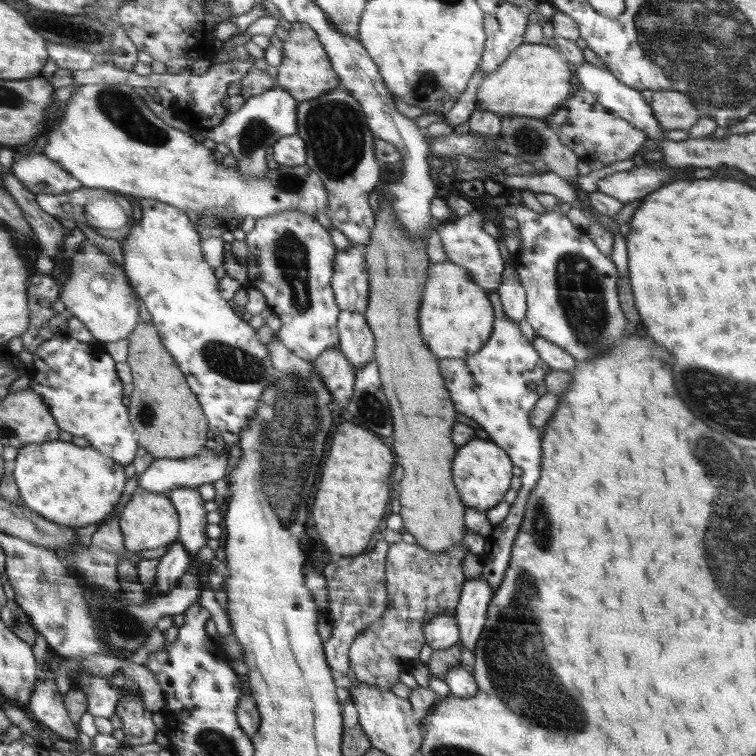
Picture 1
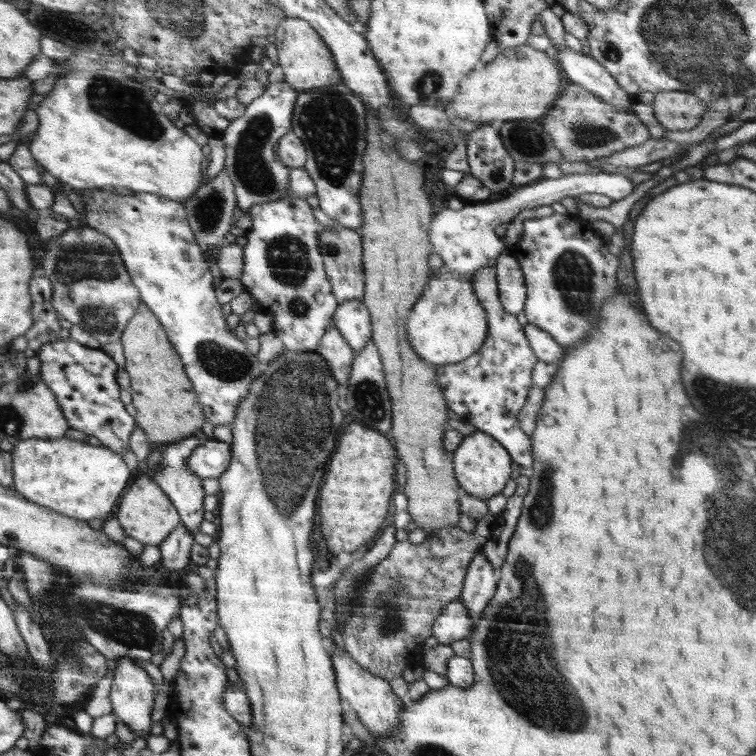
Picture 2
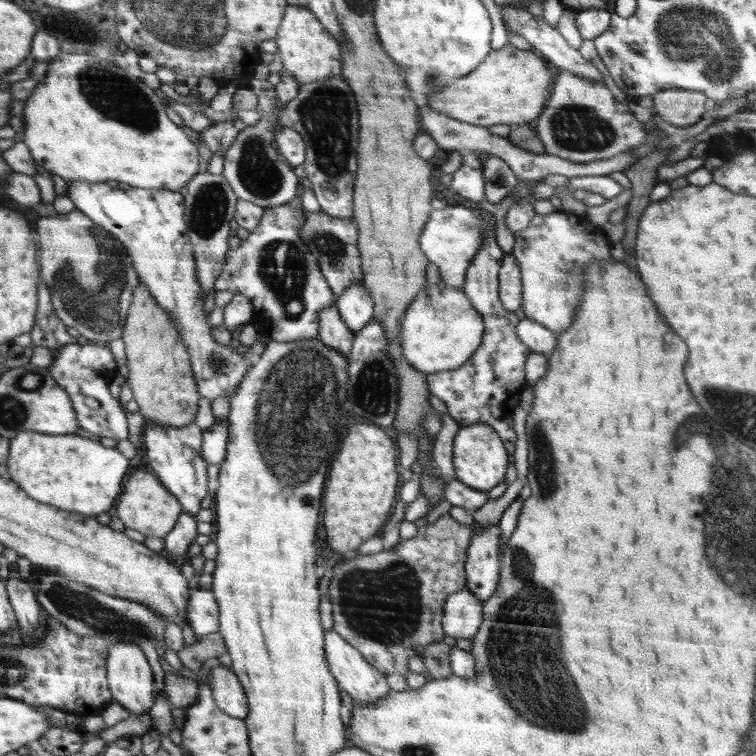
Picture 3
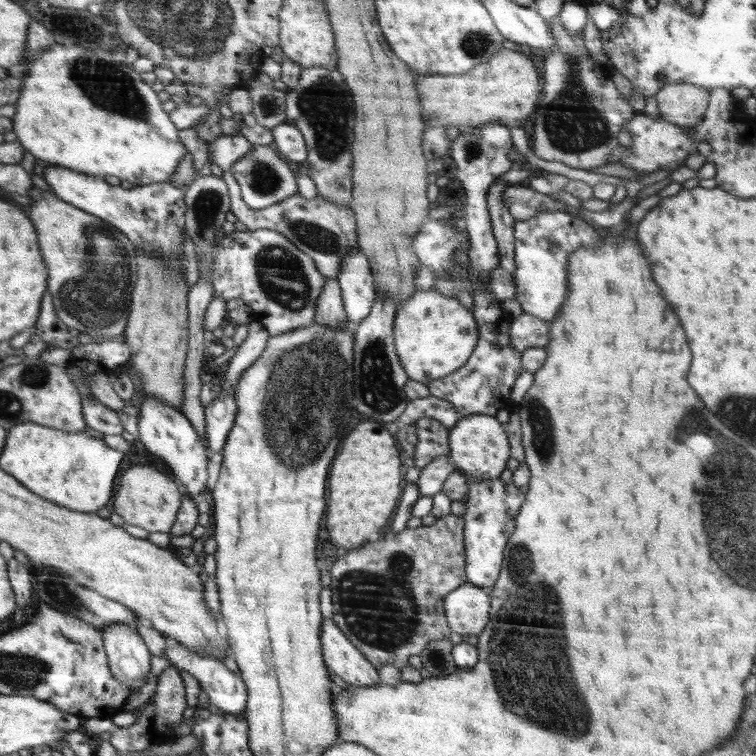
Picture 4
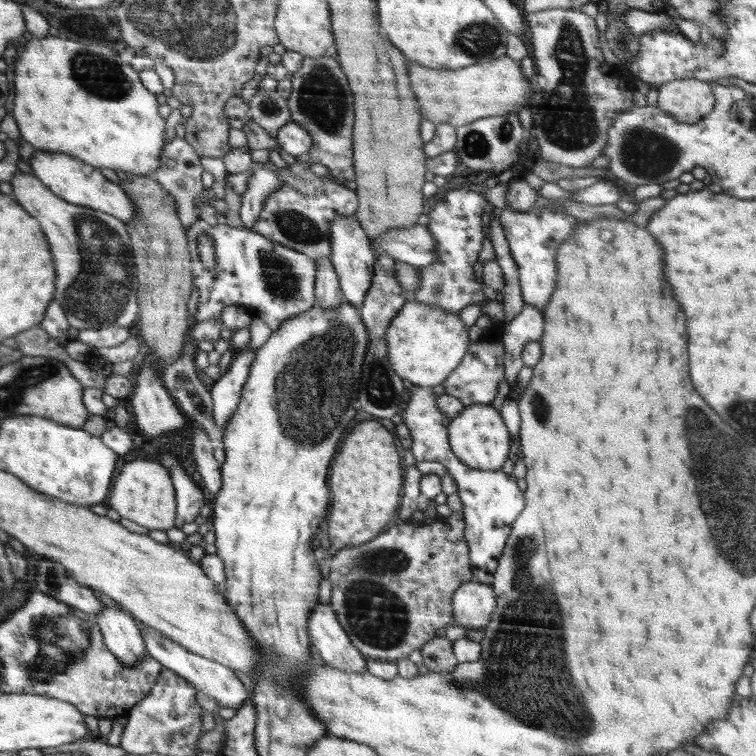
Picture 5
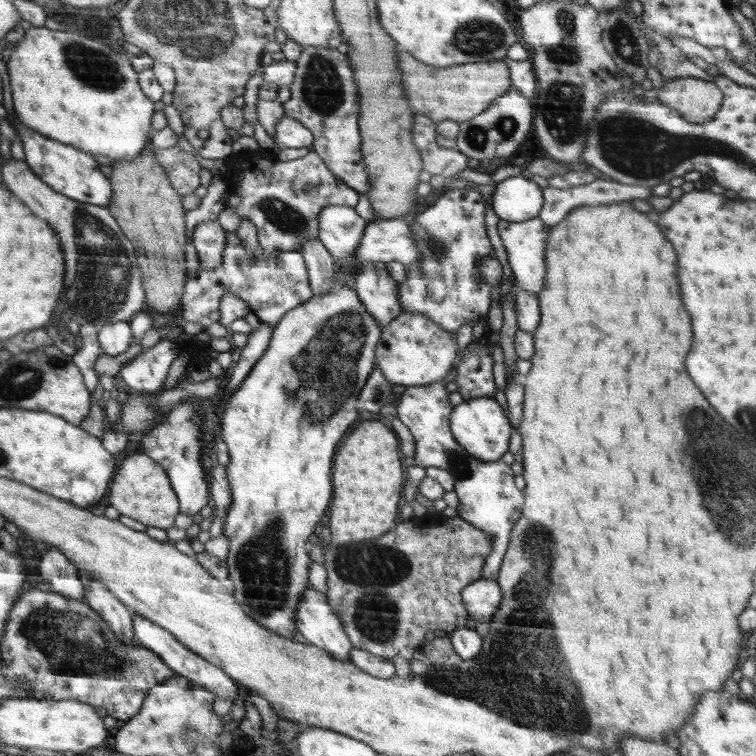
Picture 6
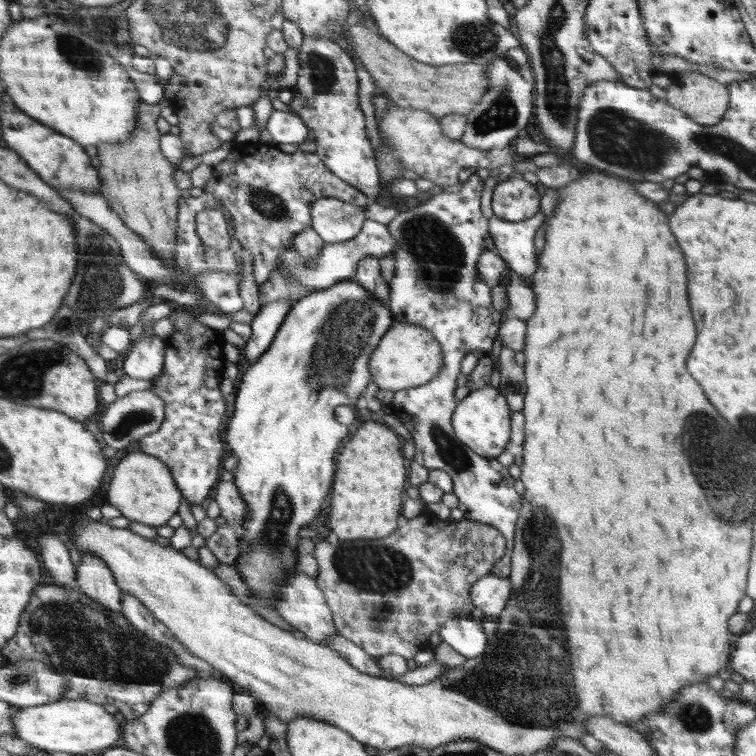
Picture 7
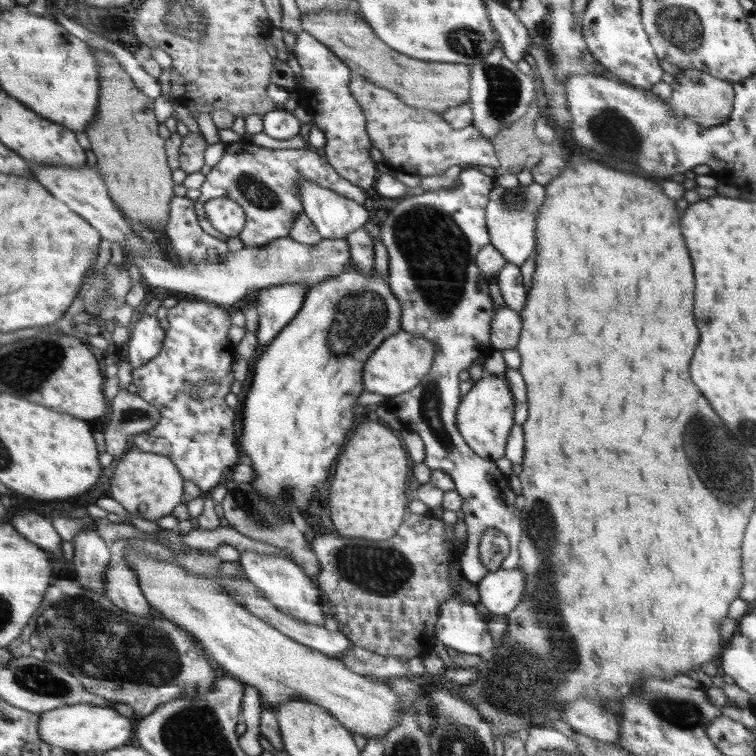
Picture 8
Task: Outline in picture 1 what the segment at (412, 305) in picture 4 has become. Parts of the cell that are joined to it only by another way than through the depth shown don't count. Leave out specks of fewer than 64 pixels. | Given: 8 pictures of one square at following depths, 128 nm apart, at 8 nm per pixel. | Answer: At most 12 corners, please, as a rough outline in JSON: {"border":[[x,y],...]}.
{"border":[[430,264],[425,343],[463,359],[489,341],[494,311],[463,266]]}

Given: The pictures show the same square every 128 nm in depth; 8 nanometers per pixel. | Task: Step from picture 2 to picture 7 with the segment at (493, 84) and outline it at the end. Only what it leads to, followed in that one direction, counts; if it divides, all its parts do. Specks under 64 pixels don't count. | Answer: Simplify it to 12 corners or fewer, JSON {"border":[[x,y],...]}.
{"border":[[360,24],[344,27],[376,90],[438,119],[468,116],[486,65],[417,62]]}

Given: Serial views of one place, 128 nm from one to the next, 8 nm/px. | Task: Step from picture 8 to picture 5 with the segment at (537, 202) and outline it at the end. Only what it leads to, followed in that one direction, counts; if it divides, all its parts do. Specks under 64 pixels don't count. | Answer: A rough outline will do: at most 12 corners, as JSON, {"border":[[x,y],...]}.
{"border":[[550,208],[499,219],[524,302],[543,314],[557,250],[580,219]]}

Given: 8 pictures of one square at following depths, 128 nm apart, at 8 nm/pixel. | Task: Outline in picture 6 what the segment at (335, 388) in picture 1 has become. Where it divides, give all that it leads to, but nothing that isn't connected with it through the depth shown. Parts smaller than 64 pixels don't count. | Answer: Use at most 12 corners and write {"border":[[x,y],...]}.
{"border":[[320,240],[298,250],[315,296],[331,292],[336,260]]}

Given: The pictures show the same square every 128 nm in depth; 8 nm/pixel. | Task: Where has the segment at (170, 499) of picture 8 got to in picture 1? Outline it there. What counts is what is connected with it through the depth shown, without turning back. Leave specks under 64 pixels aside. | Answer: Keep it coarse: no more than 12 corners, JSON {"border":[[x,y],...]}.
{"border":[[138,487],[118,517],[130,553],[168,545],[179,514]]}

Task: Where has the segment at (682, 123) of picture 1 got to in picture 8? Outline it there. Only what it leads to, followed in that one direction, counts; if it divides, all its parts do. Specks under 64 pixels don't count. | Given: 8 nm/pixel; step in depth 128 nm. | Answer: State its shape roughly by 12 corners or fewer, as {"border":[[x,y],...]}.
{"border":[[704,71],[674,75],[667,103],[699,125],[730,120],[735,88]]}

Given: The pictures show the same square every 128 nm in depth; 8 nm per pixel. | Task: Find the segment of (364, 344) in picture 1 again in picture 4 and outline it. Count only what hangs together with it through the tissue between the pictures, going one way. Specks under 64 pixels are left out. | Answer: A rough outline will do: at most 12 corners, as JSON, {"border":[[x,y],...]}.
{"border":[[359,247],[341,262],[337,281],[354,326],[377,297],[374,274]]}

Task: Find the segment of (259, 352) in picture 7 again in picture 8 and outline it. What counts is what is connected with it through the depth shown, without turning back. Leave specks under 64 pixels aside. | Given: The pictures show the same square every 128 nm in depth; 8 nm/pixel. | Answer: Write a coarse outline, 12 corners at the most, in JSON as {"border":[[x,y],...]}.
{"border":[[310,287],[260,289],[255,337],[266,348],[299,313]]}

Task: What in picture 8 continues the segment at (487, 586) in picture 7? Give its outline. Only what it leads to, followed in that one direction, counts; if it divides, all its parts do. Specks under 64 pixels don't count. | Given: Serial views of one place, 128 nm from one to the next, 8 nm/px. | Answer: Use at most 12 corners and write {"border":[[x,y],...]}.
{"border":[[520,568],[499,569],[477,583],[493,614],[508,614],[522,600]]}

